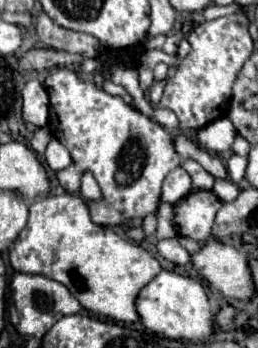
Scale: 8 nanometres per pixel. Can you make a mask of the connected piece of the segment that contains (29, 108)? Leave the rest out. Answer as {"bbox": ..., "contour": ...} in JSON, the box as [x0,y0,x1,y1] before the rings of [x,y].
{"bbox":[23,79,49,127],"contour":[[[31,79],[25,83],[23,89],[23,121],[33,123],[35,127],[45,127],[49,117],[49,97],[45,93],[45,87]]]}

